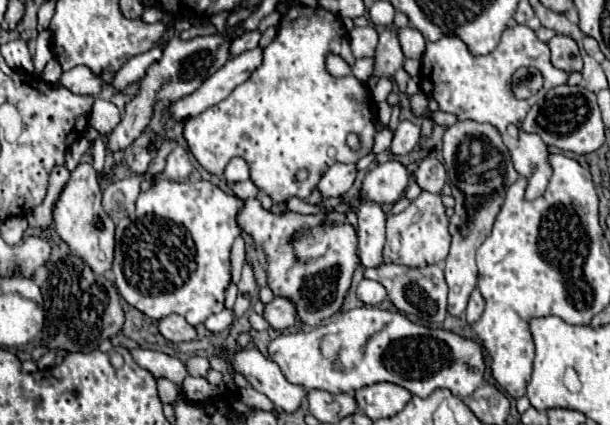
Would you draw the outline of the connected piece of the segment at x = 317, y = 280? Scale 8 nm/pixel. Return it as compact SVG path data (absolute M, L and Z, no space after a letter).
M258 199L244 201L244 207L238 213L238 223L266 253L268 287L274 297L292 301L304 329L328 323L342 309L352 275L360 263L358 235L352 225L326 223L324 213L272 213L262 209Z

